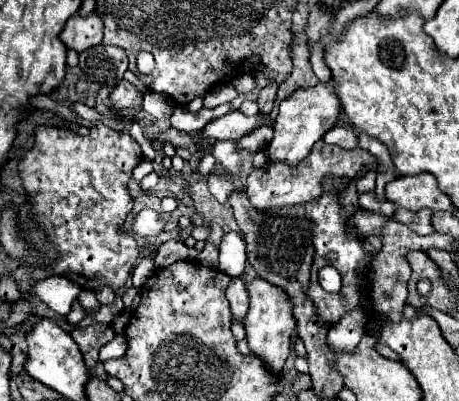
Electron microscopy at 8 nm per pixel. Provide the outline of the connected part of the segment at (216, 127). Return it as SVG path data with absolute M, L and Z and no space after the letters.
M239 110L223 116L223 118L217 118L217 120L211 120L205 128L203 128L203 136L207 138L213 138L213 140L239 140L243 138L245 134L257 130L259 126L263 124L273 124L273 120L269 116L263 116L263 114L257 114L257 116L243 116Z

